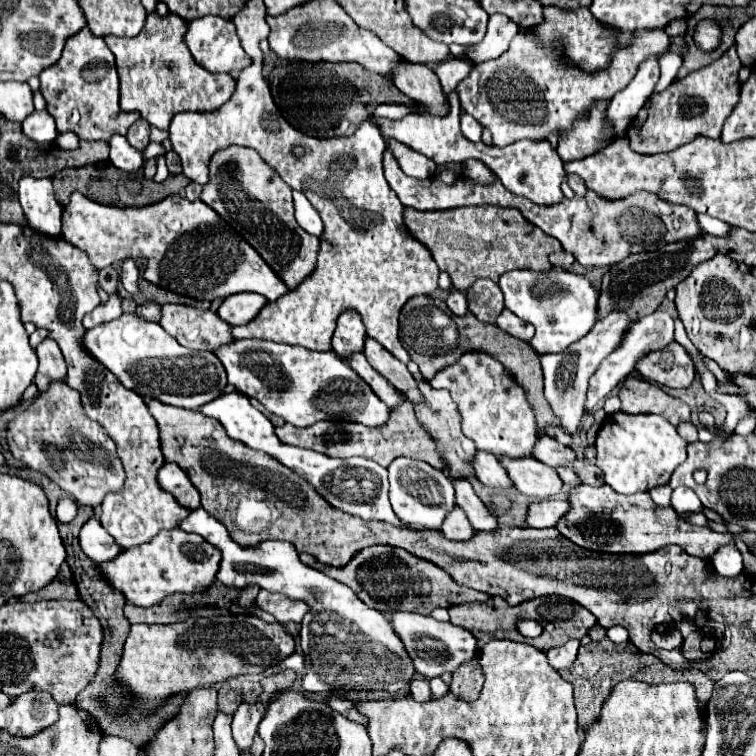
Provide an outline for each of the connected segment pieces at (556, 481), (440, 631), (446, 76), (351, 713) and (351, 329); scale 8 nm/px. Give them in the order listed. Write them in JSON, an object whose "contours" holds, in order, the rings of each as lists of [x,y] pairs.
{"contours":[[[[533,456],[524,457],[522,461],[506,461],[506,457],[502,457],[502,465],[506,465],[514,487],[528,497],[548,499],[562,489],[562,479],[556,469],[550,469]]],[[[392,611],[388,617],[392,623],[392,629],[400,637],[400,641],[406,645],[406,651],[414,661],[414,669],[428,679],[440,677],[444,671],[452,673],[460,663],[476,657],[476,641],[472,633],[462,627],[456,627],[452,623],[440,623],[432,617],[408,613],[408,611]]],[[[446,59],[442,63],[436,65],[434,73],[438,75],[438,79],[442,81],[442,89],[446,89],[446,95],[450,91],[454,91],[454,87],[472,71],[472,61],[468,59]]],[[[332,693],[332,695],[328,695],[326,703],[328,703],[334,711],[342,713],[344,717],[348,717],[348,719],[352,719],[352,721],[360,721],[362,725],[366,725],[366,719],[354,709],[354,703],[352,703],[350,699],[346,699],[346,697],[338,697],[338,695]]],[[[348,309],[346,313],[342,313],[338,317],[338,325],[332,337],[332,349],[342,359],[346,359],[350,353],[362,351],[364,339],[366,339],[366,329],[364,329],[362,317],[354,309]]]]}

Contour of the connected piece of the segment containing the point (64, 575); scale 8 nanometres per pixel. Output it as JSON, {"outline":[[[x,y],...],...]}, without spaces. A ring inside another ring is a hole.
{"outline":[[[66,563],[60,567],[60,571],[52,583],[48,583],[40,591],[34,591],[34,593],[20,597],[20,601],[26,601],[26,603],[28,601],[40,601],[40,599],[78,599],[76,583],[74,583],[74,577],[72,577]]]}

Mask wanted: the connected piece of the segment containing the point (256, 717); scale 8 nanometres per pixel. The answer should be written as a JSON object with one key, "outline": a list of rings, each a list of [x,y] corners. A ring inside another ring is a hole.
{"outline":[[[240,703],[236,713],[234,713],[234,721],[232,721],[232,735],[234,741],[238,743],[240,751],[248,751],[252,745],[252,737],[256,735],[258,723],[262,721],[262,713],[258,711],[256,705],[250,703]]]}

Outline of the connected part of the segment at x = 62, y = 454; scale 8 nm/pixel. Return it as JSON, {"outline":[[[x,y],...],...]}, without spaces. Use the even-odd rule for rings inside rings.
{"outline":[[[60,381],[50,383],[50,389],[46,393],[40,393],[26,411],[16,415],[16,419],[8,423],[8,445],[12,455],[18,461],[22,461],[26,467],[34,471],[48,475],[48,479],[58,483],[80,505],[100,507],[108,493],[118,493],[124,487],[126,473],[124,473],[120,457],[116,455],[114,441],[106,435],[106,431],[96,421],[90,421],[82,413],[78,393],[70,389],[66,383],[60,383]]]}

